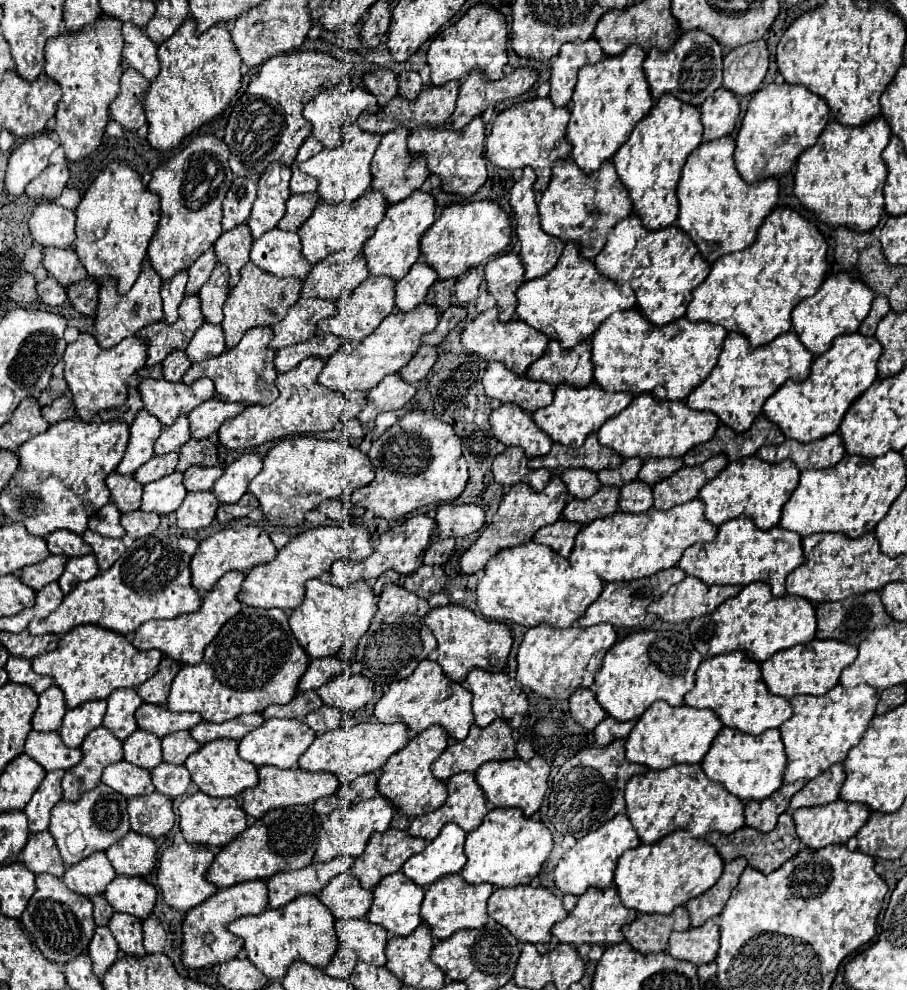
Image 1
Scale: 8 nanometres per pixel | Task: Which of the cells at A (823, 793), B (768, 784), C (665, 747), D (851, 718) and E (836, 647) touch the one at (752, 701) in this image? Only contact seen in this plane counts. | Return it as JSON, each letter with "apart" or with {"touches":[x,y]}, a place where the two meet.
{"A":"apart","B":{"touches":[749,733]},"C":{"touches":[708,710]},"D":{"touches":[791,714]},"E":{"touches":[767,686]}}

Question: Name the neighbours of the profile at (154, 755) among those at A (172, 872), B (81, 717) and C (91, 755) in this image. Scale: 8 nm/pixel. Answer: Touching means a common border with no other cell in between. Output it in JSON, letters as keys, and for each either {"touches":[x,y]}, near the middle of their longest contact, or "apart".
{"A":"apart","B":"apart","C":{"touches":[122,749]}}

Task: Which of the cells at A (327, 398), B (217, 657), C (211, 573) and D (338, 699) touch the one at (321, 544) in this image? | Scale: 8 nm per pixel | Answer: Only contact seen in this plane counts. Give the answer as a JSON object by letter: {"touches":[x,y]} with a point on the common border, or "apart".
{"A":"apart","B":{"touches":[262,607]},"C":{"touches":[263,563]},"D":"apart"}

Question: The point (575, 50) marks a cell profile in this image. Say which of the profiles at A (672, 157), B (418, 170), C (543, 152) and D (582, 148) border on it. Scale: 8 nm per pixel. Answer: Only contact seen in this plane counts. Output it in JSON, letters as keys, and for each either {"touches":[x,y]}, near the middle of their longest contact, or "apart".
{"A":"apart","B":"apart","C":{"touches":[556,105]},"D":{"touches":[578,75]}}

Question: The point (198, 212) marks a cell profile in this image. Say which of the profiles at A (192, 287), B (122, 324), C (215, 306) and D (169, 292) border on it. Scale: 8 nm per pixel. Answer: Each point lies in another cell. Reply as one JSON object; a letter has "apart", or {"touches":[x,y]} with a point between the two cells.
{"A":{"touches":[198,258]},"B":{"touches":[154,270]},"C":"apart","D":{"touches":[173,276]}}

